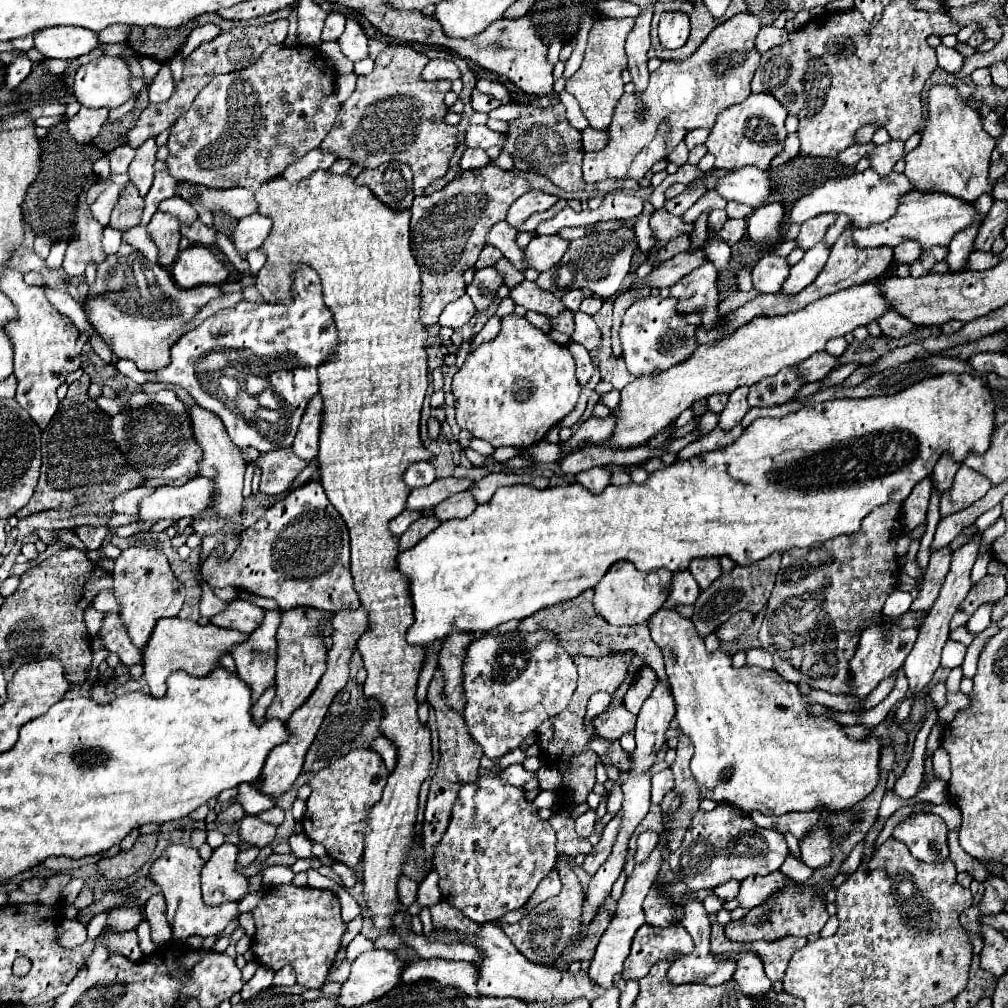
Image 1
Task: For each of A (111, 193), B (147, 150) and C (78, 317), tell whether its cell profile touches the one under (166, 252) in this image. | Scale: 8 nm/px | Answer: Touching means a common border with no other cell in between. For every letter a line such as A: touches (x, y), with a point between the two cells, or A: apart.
A: apart
B: apart
C: apart

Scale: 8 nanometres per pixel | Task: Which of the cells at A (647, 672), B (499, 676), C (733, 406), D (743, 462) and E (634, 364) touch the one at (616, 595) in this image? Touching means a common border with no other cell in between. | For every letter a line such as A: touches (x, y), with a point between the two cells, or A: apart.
A: apart
B: apart
C: apart
D: touches (619, 562)
E: apart

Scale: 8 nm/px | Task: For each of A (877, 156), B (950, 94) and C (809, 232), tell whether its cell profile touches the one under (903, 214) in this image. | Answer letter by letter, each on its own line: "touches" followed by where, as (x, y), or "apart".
A: apart
B: touches (947, 193)
C: apart

